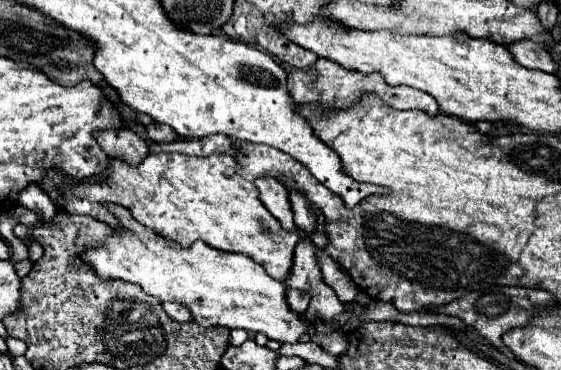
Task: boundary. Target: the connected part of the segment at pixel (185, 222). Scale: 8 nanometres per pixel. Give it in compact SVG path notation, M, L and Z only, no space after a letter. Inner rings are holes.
M150 153L142 163L128 165L124 159L108 161L104 179L98 183L74 181L54 169L46 171L38 183L48 197L58 203L62 211L74 215L90 215L114 229L120 227L118 219L106 209L108 203L126 207L136 221L150 227L158 235L178 241L188 247L196 239L206 245L244 253L260 263L274 279L284 281L292 267L292 253L300 241L296 233L284 233L282 225L266 211L258 199L258 189L250 181L236 175L236 161L232 155L218 153L210 157L190 157L182 153ZM72 199L72 207L66 207Z

